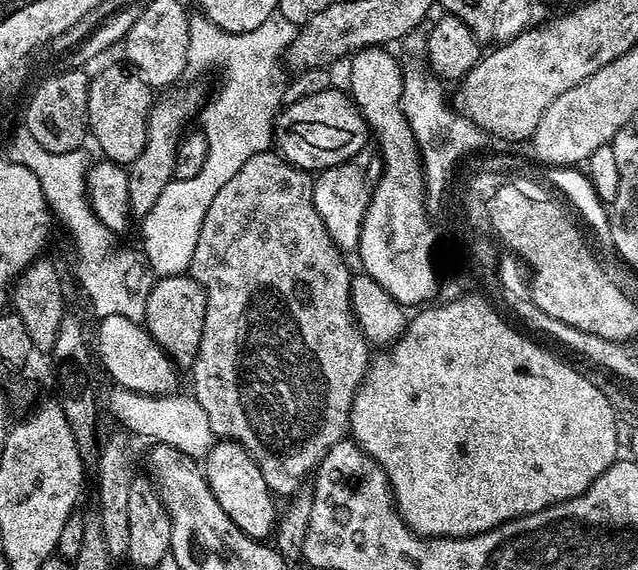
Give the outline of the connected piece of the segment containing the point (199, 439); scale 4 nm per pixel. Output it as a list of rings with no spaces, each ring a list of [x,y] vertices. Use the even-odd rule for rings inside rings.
[[[116,385],[111,389],[111,396],[108,397],[107,403],[111,406],[116,421],[124,423],[128,427],[126,430],[132,436],[140,435],[143,439],[151,439],[150,441],[164,443],[173,449],[181,449],[181,453],[185,453],[197,461],[206,460],[211,446],[217,441],[217,436],[209,425],[209,417],[205,413],[205,409],[201,409],[194,394],[146,395],[143,392],[131,391]]]

